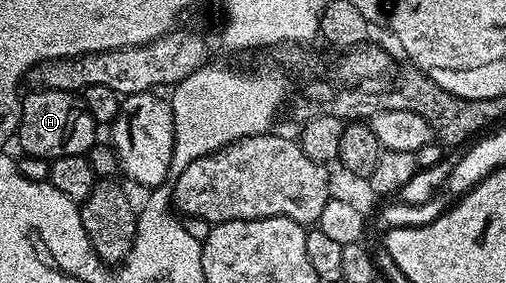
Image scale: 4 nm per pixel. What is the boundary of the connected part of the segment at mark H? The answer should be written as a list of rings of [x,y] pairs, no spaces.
[[[35,89],[30,96],[22,99],[22,116],[18,118],[16,143],[22,146],[23,156],[31,155],[47,161],[60,157],[72,157],[73,155],[86,155],[96,142],[94,130],[96,124],[93,117],[83,107],[82,100],[77,94],[68,91],[47,89]]]

